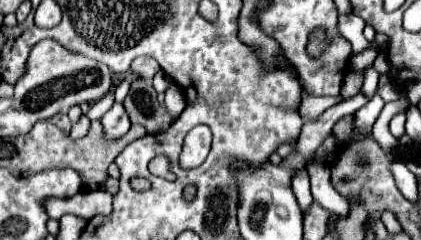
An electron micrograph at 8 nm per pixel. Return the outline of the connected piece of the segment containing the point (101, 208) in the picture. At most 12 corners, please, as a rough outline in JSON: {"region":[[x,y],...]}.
{"region":[[78,193],[70,201],[46,201],[50,219],[66,213],[90,221],[112,213],[112,195]]}

